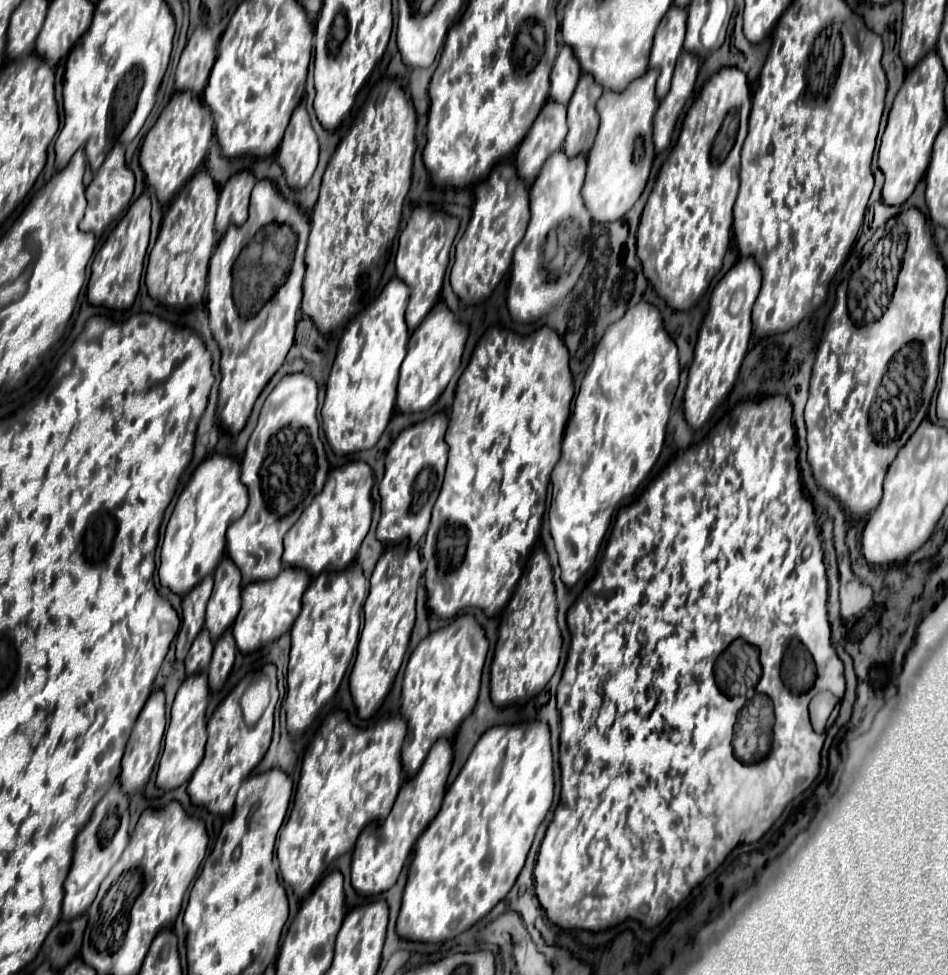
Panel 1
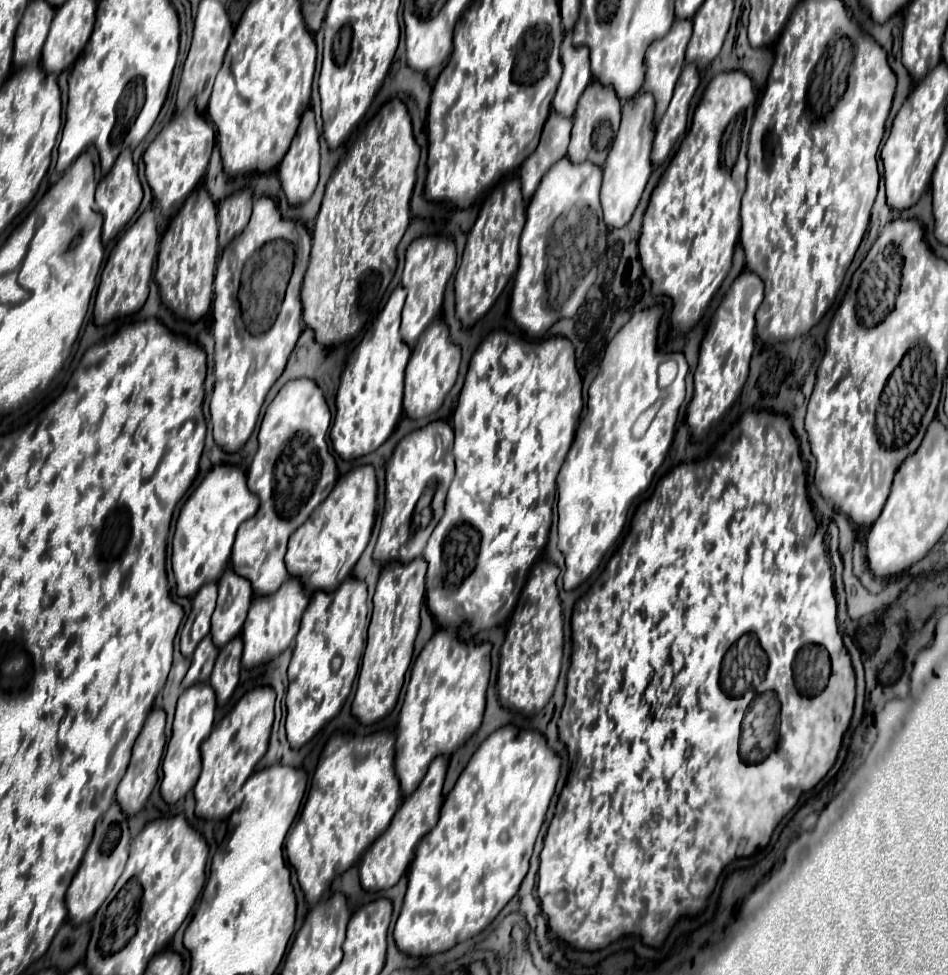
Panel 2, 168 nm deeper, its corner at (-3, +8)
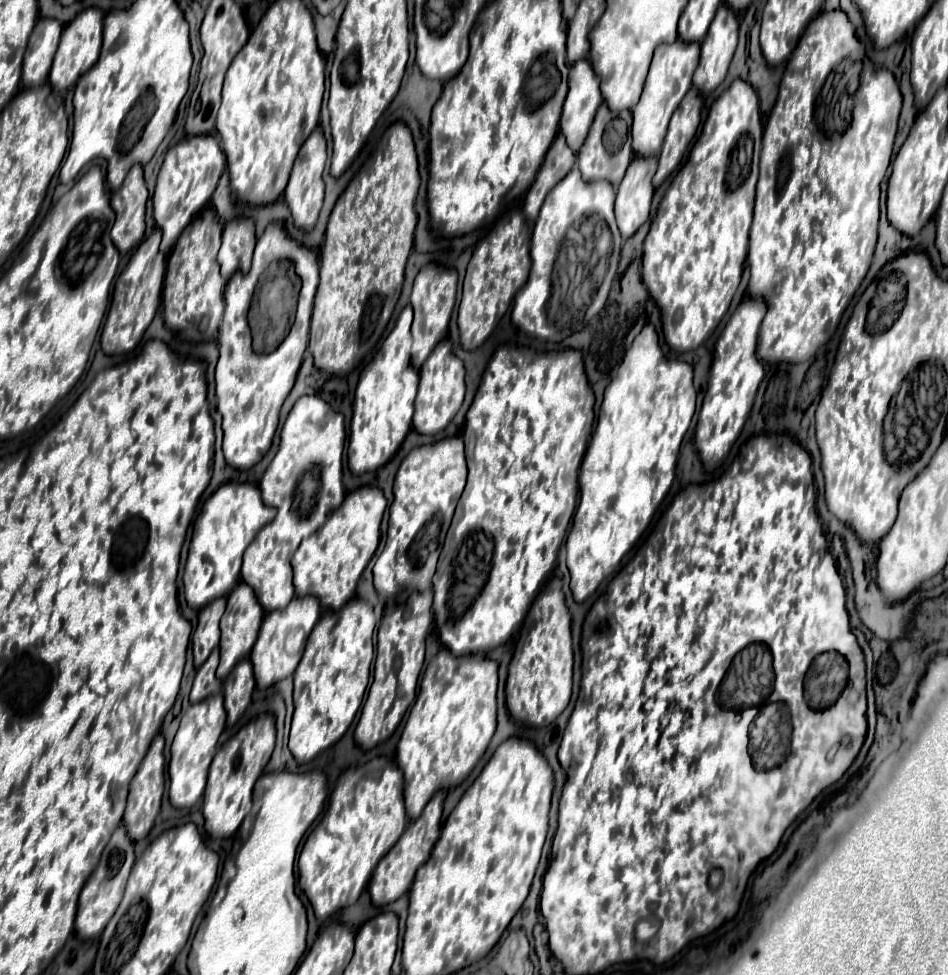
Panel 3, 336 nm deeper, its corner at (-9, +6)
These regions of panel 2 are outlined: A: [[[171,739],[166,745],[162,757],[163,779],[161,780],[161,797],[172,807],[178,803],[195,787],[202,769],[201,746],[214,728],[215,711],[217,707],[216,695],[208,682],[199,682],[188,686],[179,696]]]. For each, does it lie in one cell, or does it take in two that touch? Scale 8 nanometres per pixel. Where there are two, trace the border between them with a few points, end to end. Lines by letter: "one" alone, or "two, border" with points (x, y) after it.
A: one

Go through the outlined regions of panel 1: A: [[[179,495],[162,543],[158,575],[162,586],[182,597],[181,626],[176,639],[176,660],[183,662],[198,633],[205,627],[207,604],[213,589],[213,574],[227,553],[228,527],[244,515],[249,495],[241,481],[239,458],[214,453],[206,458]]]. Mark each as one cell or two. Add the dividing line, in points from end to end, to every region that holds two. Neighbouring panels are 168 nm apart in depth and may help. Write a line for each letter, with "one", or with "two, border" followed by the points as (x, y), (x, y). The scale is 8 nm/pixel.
A: two, border (212, 575), (208, 575), (182, 597)

